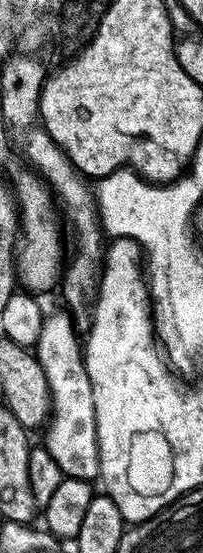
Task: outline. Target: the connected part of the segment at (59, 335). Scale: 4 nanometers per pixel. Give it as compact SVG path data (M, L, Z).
M50 311L43 322L43 330L39 330L39 338L35 345L35 355L39 366L43 366L43 374L47 378L49 399L51 401L51 419L44 425L45 440L43 447L59 462L59 470L71 478L79 478L90 482L96 481L101 475L99 470L99 442L95 426L95 398L91 390L89 375L85 369L85 354L82 341L77 341L78 327L68 311Z

